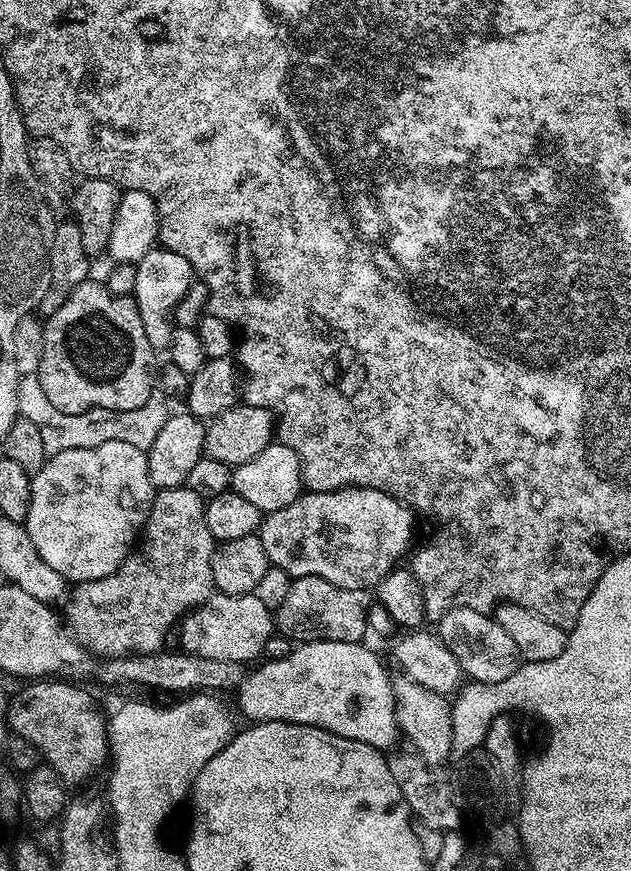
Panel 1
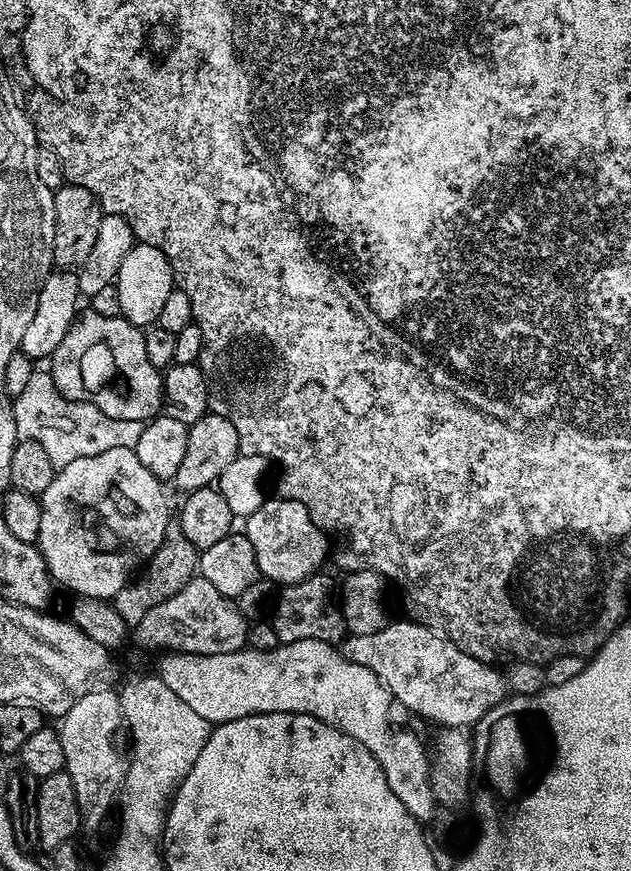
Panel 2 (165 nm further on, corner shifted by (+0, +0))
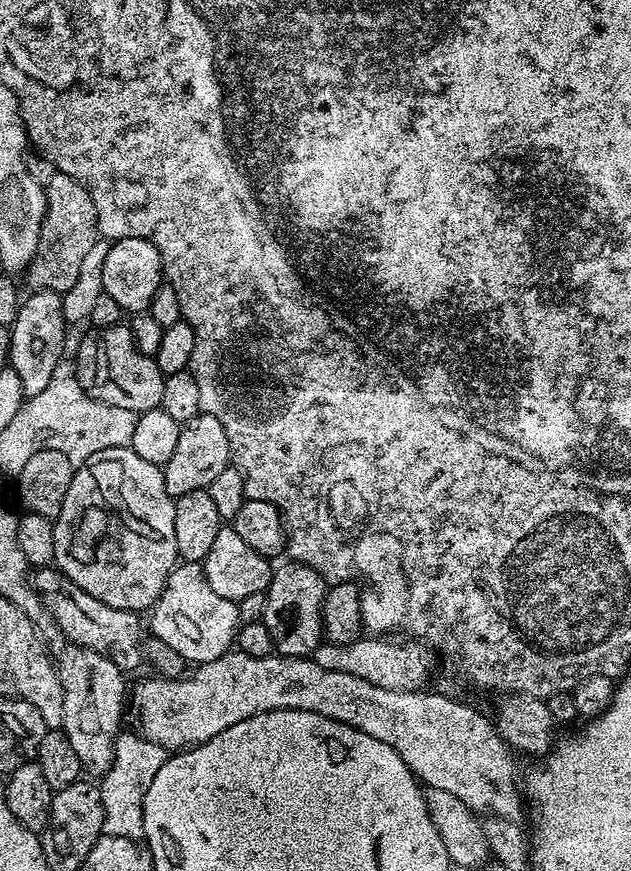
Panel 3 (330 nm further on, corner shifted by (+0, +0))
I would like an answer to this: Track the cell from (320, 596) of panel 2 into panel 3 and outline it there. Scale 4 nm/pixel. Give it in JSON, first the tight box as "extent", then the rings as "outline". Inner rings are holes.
{"extent":[262,562,326,658],"outline":[[[287,562],[272,573],[272,581],[264,593],[264,615],[262,617],[270,638],[274,638],[276,652],[282,656],[308,658],[325,639],[322,622],[322,606],[326,581],[313,568],[305,564]]]}

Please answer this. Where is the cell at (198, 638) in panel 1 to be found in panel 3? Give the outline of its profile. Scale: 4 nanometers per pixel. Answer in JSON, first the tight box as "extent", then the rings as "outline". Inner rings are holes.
{"extent":[150,563,241,666],"outline":[[[177,563],[168,575],[164,592],[150,609],[151,616],[151,635],[166,642],[170,650],[177,652],[192,666],[214,662],[214,658],[222,658],[222,654],[233,651],[236,632],[241,625],[239,603],[222,598],[222,594],[217,594],[210,587],[210,582],[206,582],[203,563]]]}

